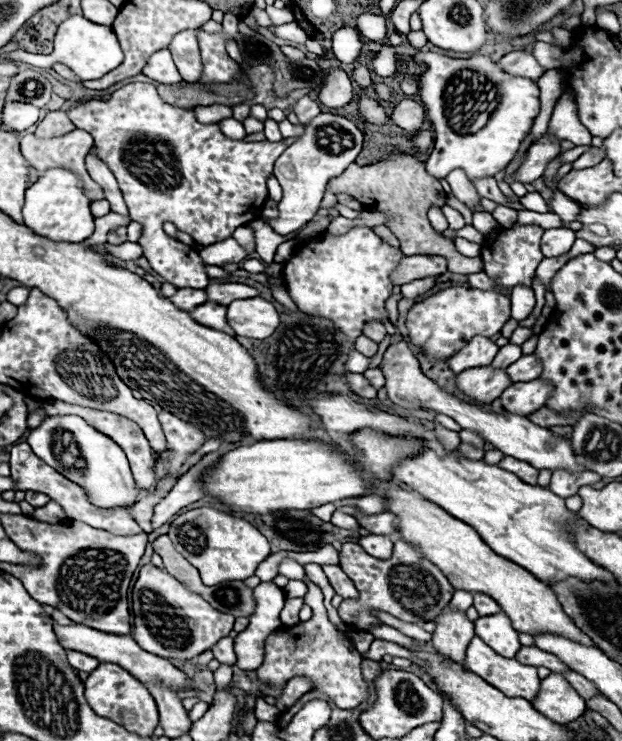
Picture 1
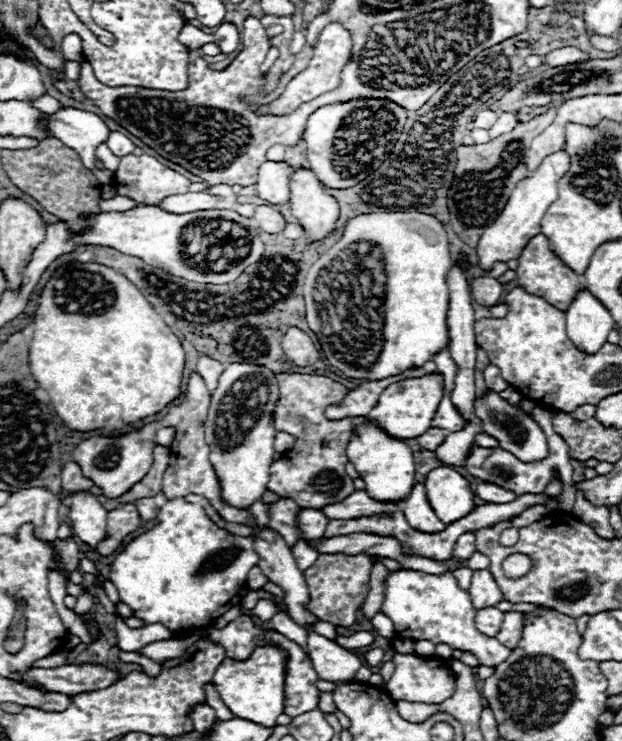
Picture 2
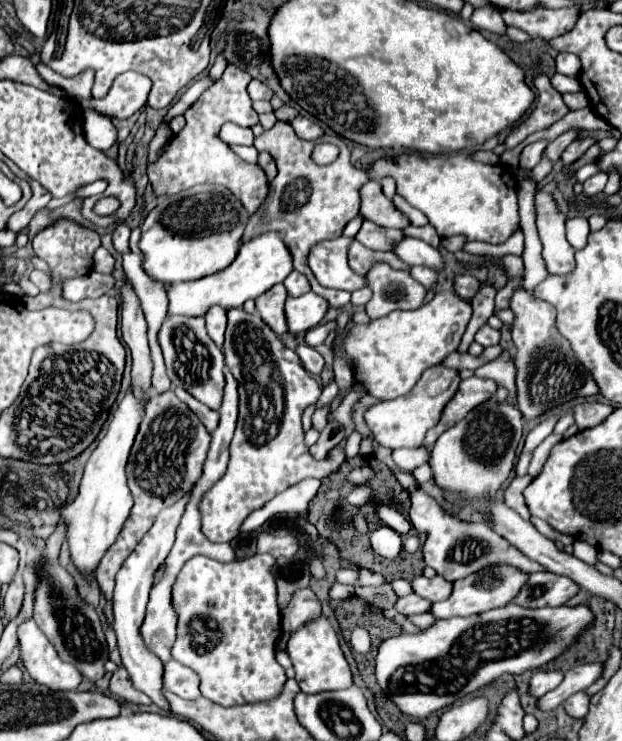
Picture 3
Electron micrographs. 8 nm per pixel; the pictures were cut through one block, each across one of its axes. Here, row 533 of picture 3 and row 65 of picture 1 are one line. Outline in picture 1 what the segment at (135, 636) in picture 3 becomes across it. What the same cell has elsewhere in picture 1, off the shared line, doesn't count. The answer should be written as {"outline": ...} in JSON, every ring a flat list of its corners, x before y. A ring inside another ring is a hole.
{"outline":[[168,50,156,52,148,60,148,64,146,64,146,68,144,68,142,74,148,76,148,78,152,78,152,80,156,80,156,82,160,82,160,84,182,82,182,78,180,78,180,74,178,74,178,70,176,70,176,66,174,66,172,56,170,56]]}

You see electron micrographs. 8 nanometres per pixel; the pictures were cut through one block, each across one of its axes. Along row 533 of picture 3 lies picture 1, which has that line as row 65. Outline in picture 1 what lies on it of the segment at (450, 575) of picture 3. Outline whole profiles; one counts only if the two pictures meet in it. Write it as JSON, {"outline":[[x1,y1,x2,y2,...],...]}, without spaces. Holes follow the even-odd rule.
{"outline":[[418,52,414,62,422,68,418,74,420,98,426,108,427,116,435,133,433,149,425,163,429,174,437,179,446,178,454,168,464,168,468,178,494,176,502,170,518,152,520,142,524,140,532,120,538,114,538,86,528,78,514,78,502,72,496,62,476,54,468,60,448,58,436,52]]}

